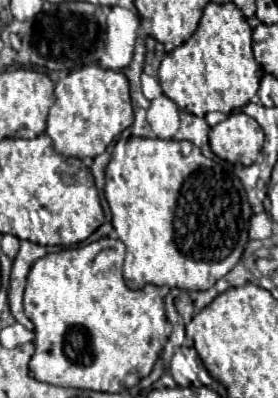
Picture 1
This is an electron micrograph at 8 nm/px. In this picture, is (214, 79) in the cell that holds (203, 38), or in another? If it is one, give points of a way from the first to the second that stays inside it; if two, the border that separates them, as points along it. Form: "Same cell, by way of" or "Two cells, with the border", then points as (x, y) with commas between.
Same cell, by way of (206, 59)

